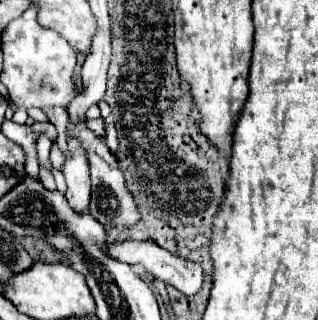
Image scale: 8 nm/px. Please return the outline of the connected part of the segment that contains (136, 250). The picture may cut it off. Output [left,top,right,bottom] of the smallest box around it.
[107,239,203,295]

